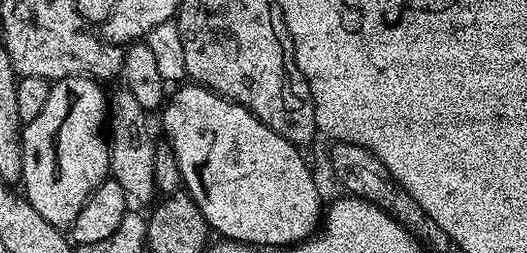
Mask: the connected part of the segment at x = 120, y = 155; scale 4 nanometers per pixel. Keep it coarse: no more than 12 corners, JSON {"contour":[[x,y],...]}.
{"contour":[[110,98],[110,174],[133,203],[158,194],[151,117]]}

